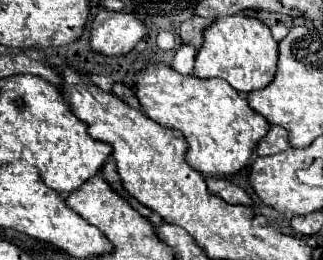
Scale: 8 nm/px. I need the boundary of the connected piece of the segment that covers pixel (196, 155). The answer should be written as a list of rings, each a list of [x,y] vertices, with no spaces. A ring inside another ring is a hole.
[[[147,63],[135,73],[135,95],[147,117],[159,125],[179,129],[189,145],[185,159],[203,175],[233,175],[251,163],[253,147],[267,133],[269,123],[247,105],[247,99],[227,81],[181,75],[165,63]]]

